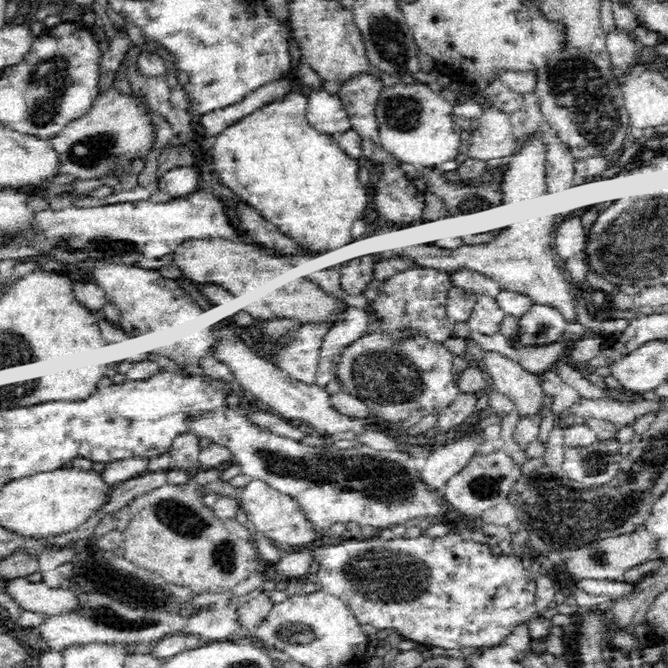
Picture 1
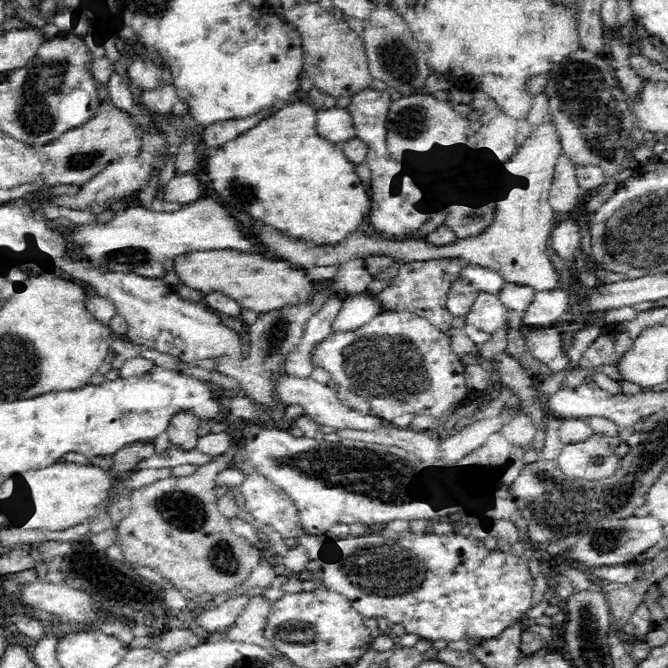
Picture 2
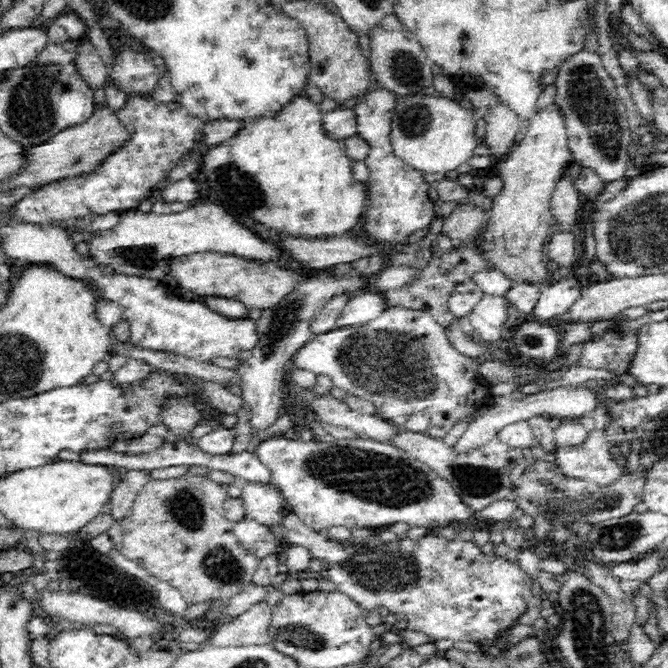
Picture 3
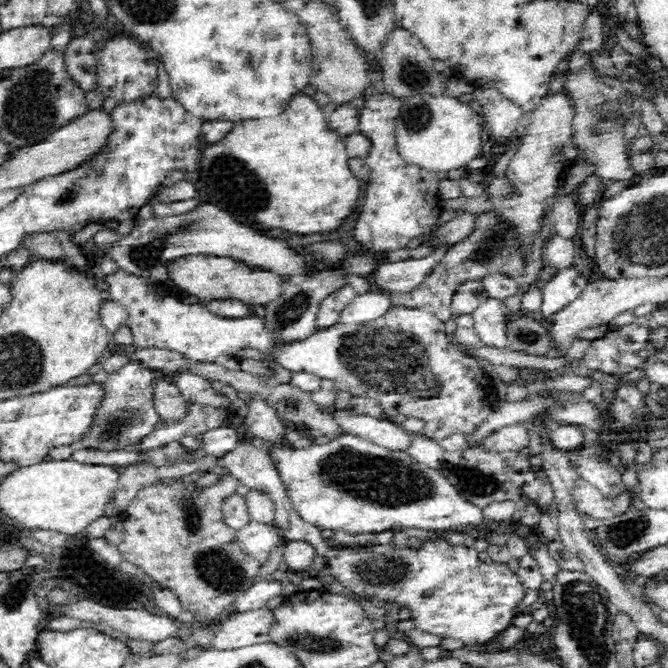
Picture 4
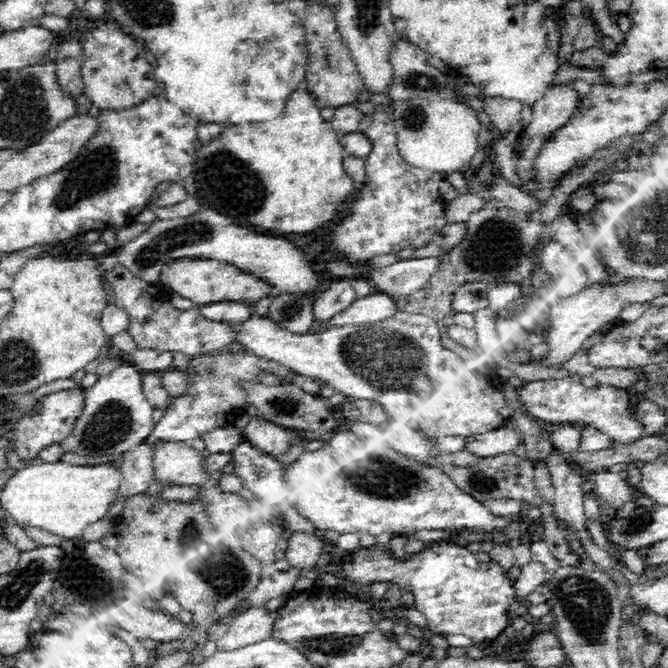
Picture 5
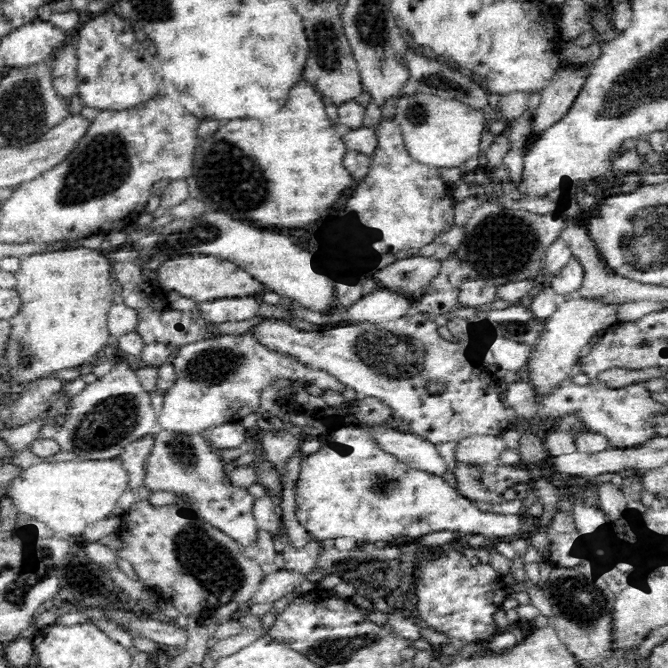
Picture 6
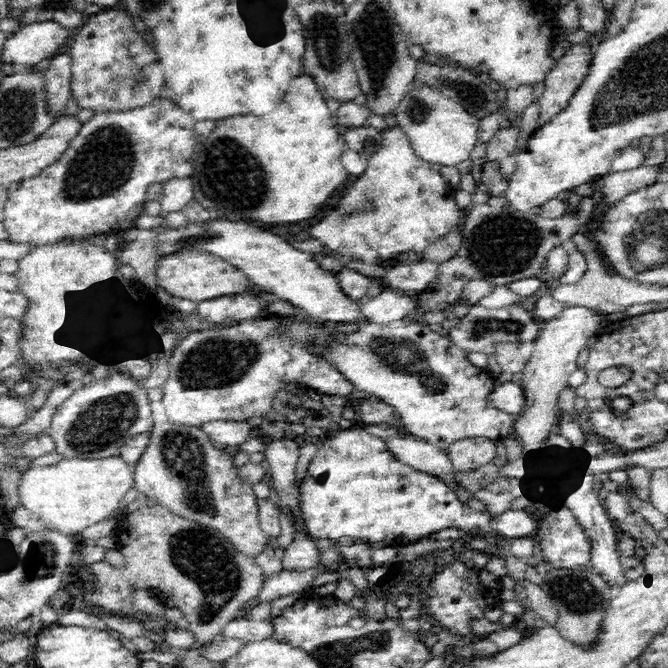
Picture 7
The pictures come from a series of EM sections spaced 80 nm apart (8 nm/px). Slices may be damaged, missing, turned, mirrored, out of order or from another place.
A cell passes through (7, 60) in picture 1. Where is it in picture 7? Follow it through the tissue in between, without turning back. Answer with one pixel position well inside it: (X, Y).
(26, 46)

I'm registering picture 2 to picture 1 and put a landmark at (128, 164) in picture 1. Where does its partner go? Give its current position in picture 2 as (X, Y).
(131, 173)

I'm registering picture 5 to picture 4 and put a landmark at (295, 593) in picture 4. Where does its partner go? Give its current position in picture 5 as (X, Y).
(298, 591)

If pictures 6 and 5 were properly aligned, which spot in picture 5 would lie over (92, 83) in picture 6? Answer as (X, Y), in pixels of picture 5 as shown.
(89, 85)

